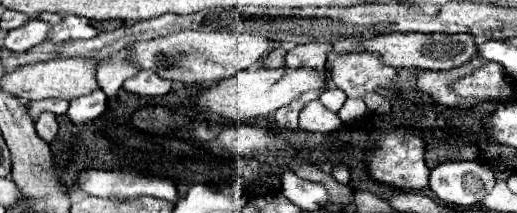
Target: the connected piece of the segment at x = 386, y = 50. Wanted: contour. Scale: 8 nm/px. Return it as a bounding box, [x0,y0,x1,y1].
[363,32,477,70]

